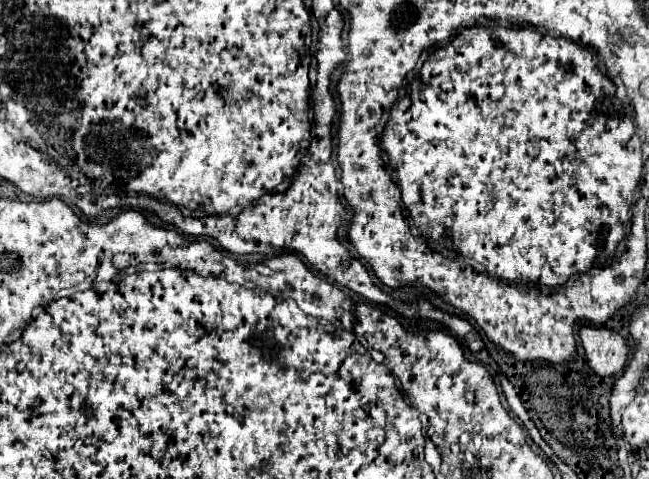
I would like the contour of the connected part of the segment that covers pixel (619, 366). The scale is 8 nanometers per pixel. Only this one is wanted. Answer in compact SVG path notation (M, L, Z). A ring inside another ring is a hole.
M585 325L579 331L581 343L585 347L589 367L605 377L605 375L619 375L629 359L629 347L621 333L606 328Z

